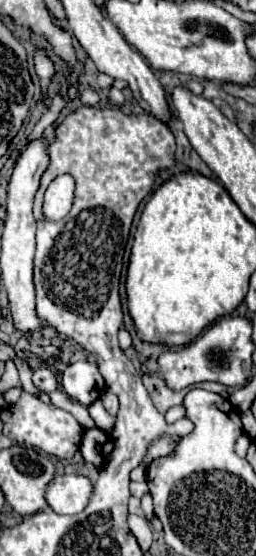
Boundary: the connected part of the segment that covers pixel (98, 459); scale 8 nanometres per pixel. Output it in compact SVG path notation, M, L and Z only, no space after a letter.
M87 429L81 441L81 455L87 463L97 469L103 469L111 461L113 439L101 429Z

